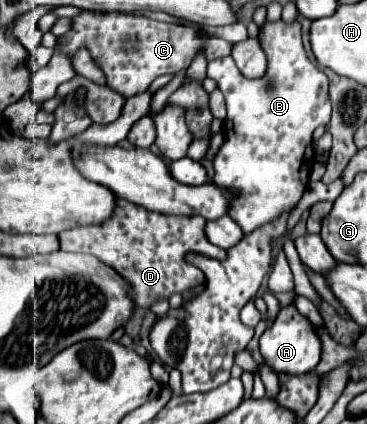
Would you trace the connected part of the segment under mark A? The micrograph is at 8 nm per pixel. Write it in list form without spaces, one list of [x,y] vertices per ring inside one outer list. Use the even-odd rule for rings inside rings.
[[[290,302],[280,310],[274,324],[260,336],[260,354],[264,358],[264,364],[270,366],[276,374],[306,374],[320,362],[322,340],[312,322],[296,310],[294,302]]]

